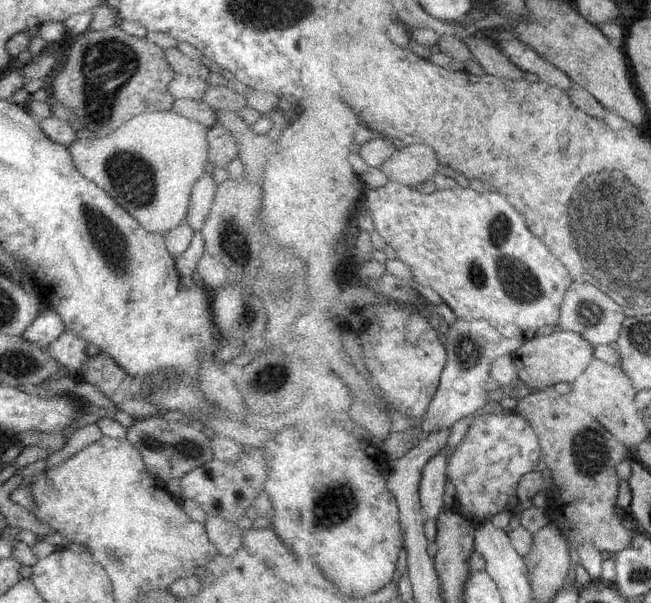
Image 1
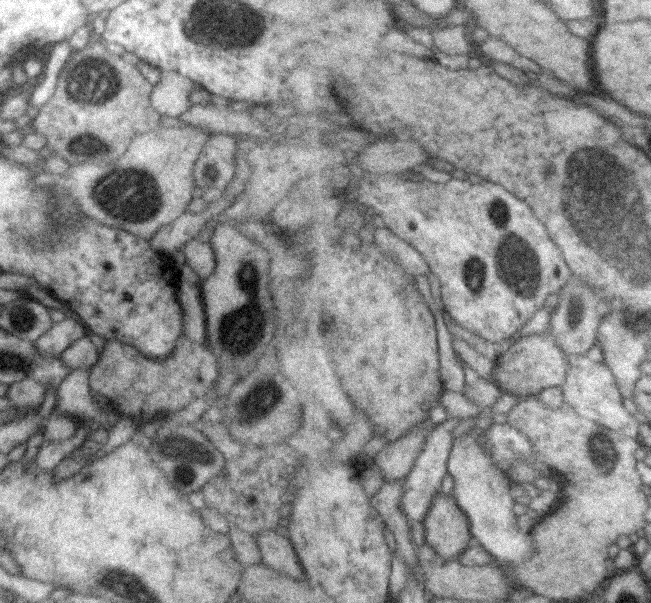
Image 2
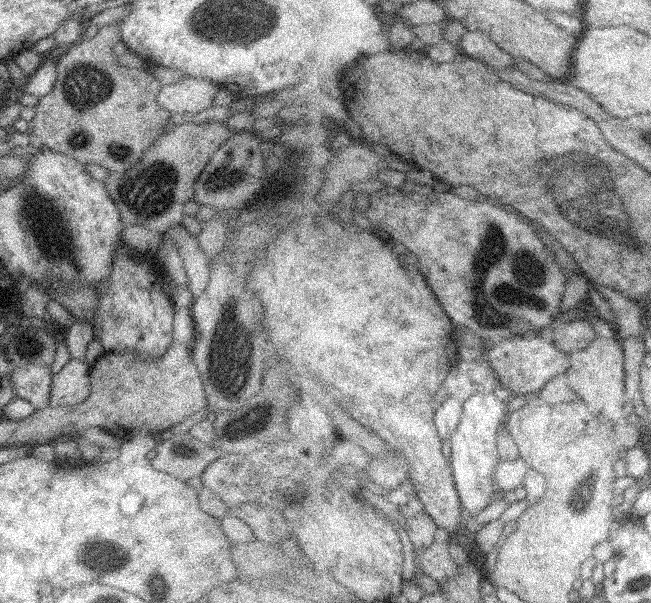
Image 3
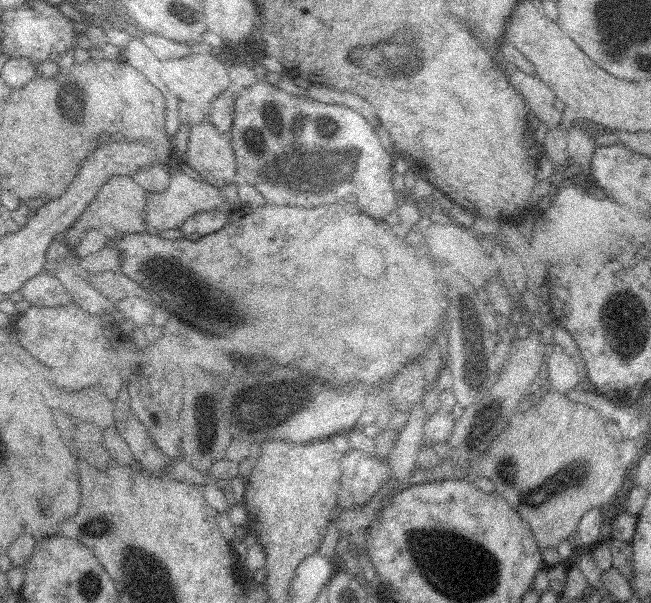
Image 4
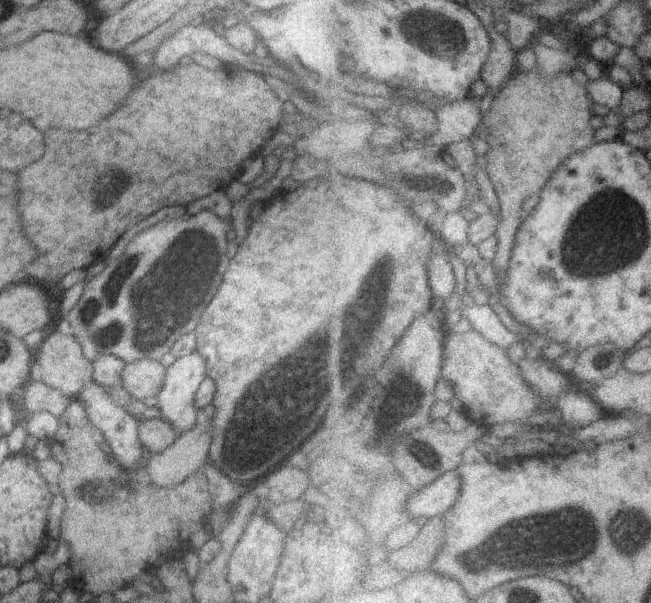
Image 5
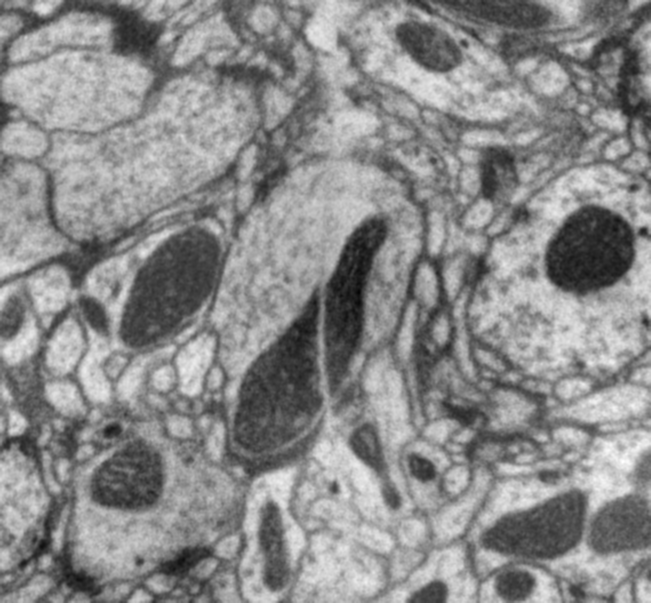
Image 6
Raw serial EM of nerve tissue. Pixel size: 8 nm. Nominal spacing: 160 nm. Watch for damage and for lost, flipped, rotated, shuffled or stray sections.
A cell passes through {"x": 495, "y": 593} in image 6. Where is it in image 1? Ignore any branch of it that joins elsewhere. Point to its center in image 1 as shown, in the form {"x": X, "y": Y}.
{"x": 76, "y": 588}

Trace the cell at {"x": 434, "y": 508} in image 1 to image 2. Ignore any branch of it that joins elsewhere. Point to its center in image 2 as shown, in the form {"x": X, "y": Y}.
{"x": 422, "y": 486}

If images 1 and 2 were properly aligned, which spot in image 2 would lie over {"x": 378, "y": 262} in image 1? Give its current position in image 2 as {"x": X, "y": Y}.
{"x": 372, "y": 249}

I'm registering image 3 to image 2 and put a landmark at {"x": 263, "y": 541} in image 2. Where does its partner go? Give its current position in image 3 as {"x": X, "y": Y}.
{"x": 261, "y": 523}

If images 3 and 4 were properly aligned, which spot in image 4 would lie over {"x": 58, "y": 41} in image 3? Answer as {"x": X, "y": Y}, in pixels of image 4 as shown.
{"x": 634, "y": 493}

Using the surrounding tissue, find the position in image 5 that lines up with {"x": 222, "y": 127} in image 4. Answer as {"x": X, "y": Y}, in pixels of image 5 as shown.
{"x": 111, "y": 355}

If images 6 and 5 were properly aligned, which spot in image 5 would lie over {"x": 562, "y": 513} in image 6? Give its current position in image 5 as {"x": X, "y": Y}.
{"x": 571, "y": 519}

